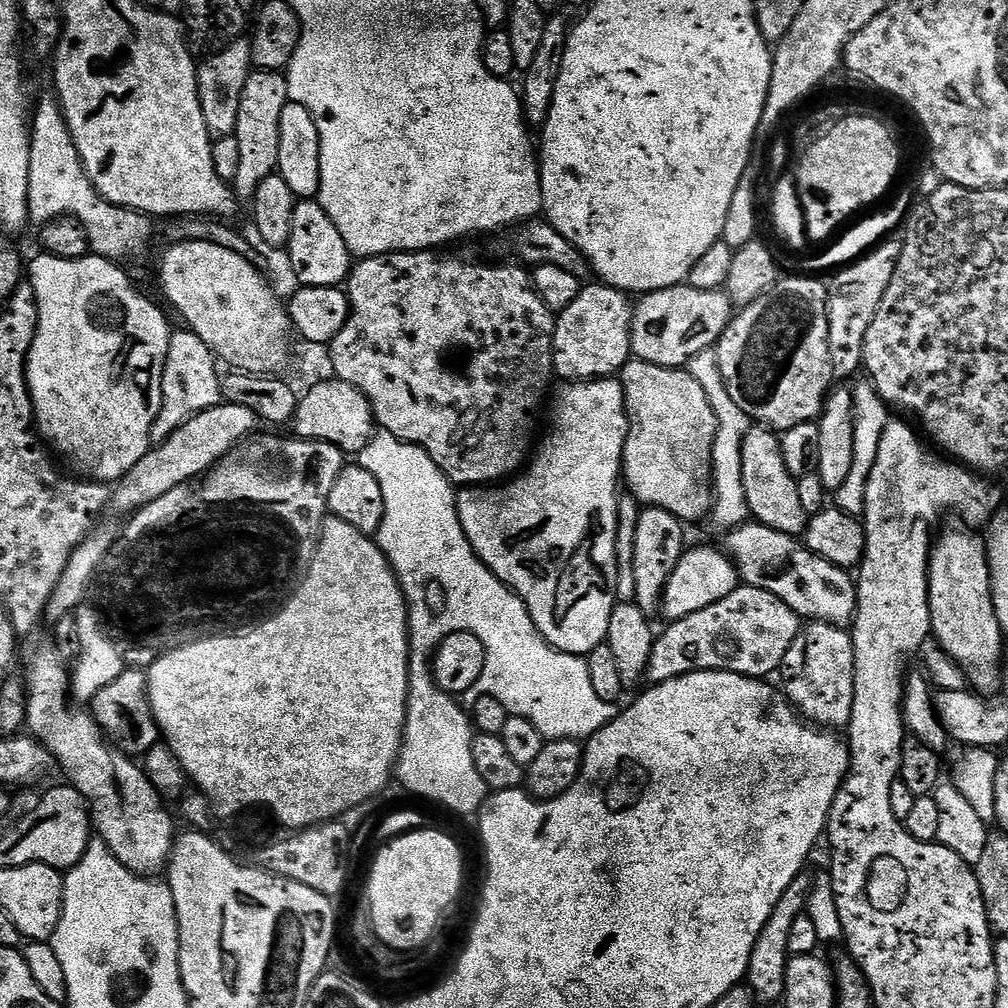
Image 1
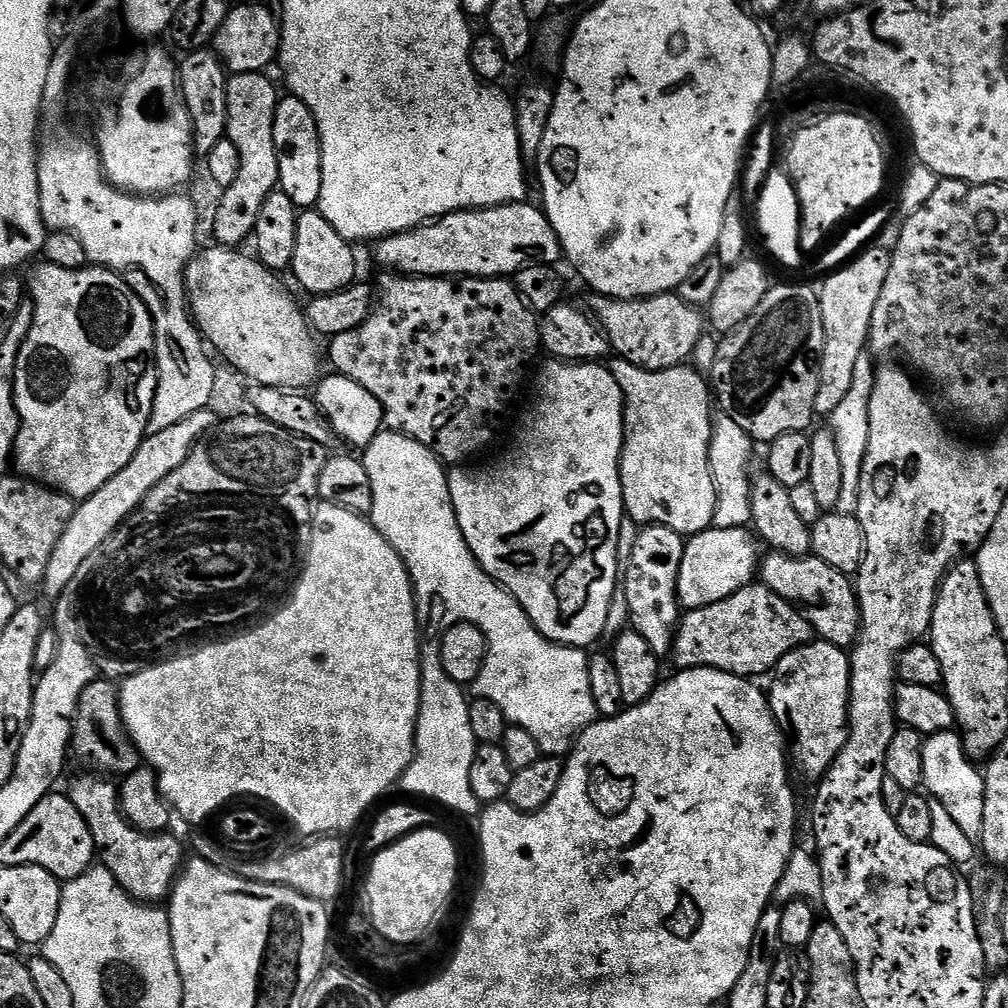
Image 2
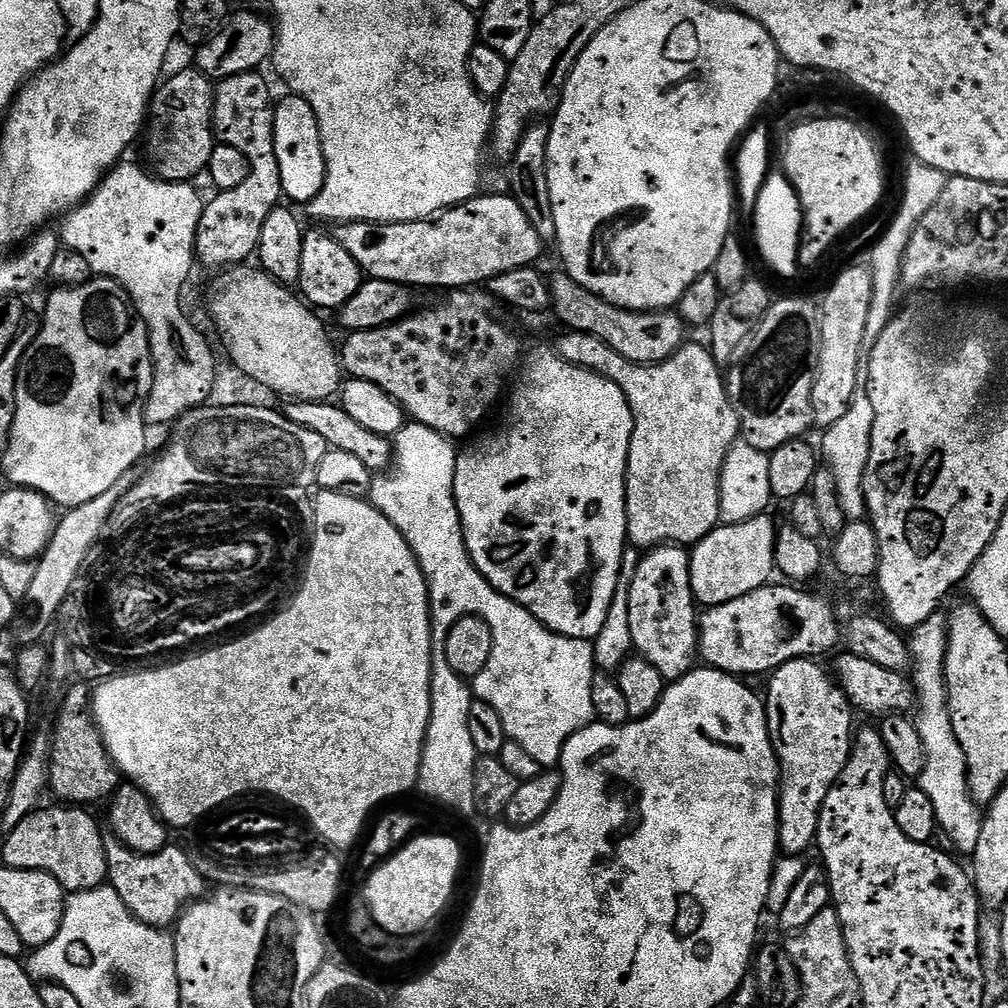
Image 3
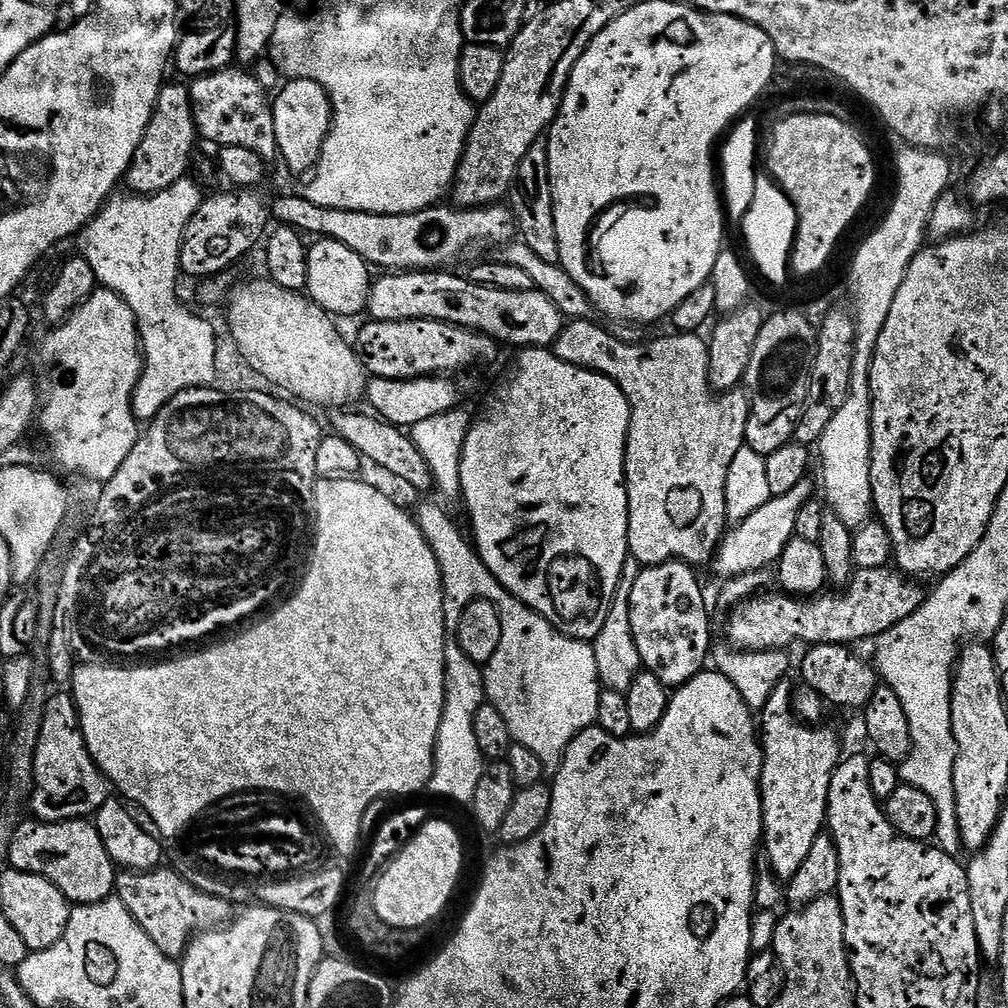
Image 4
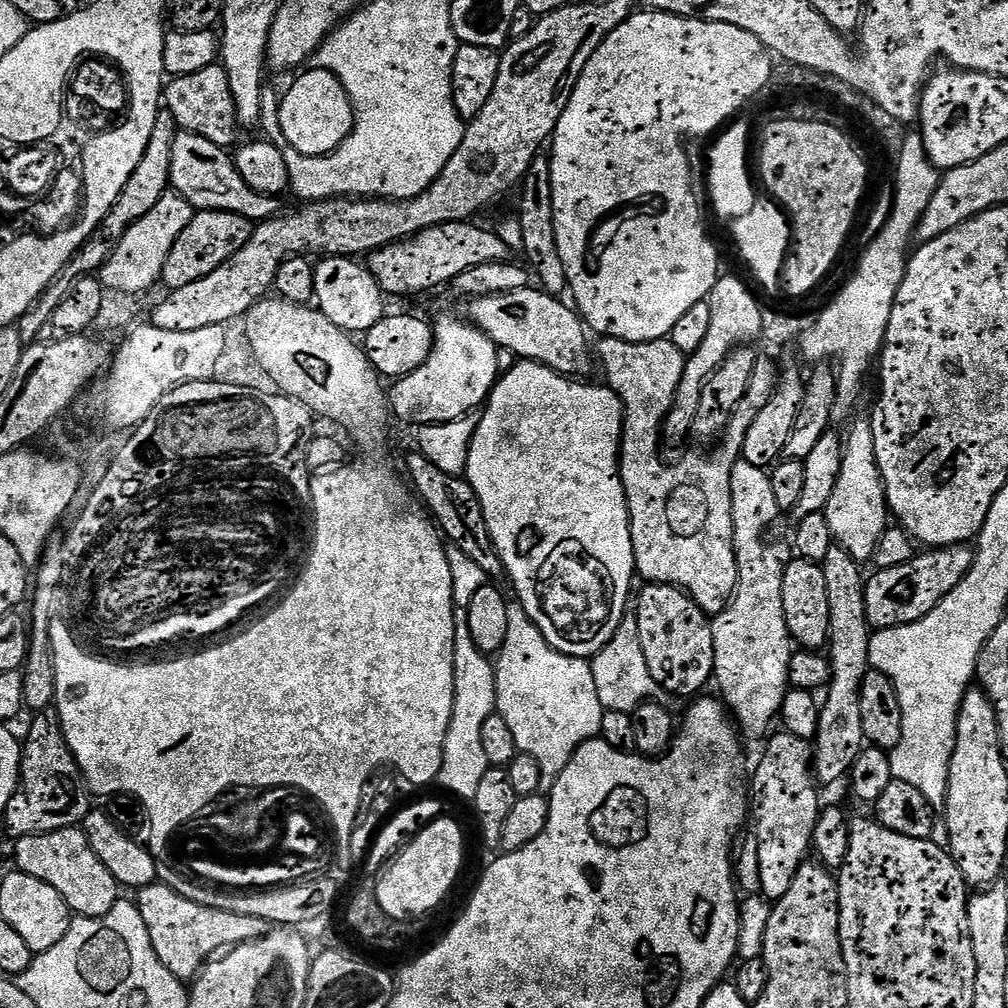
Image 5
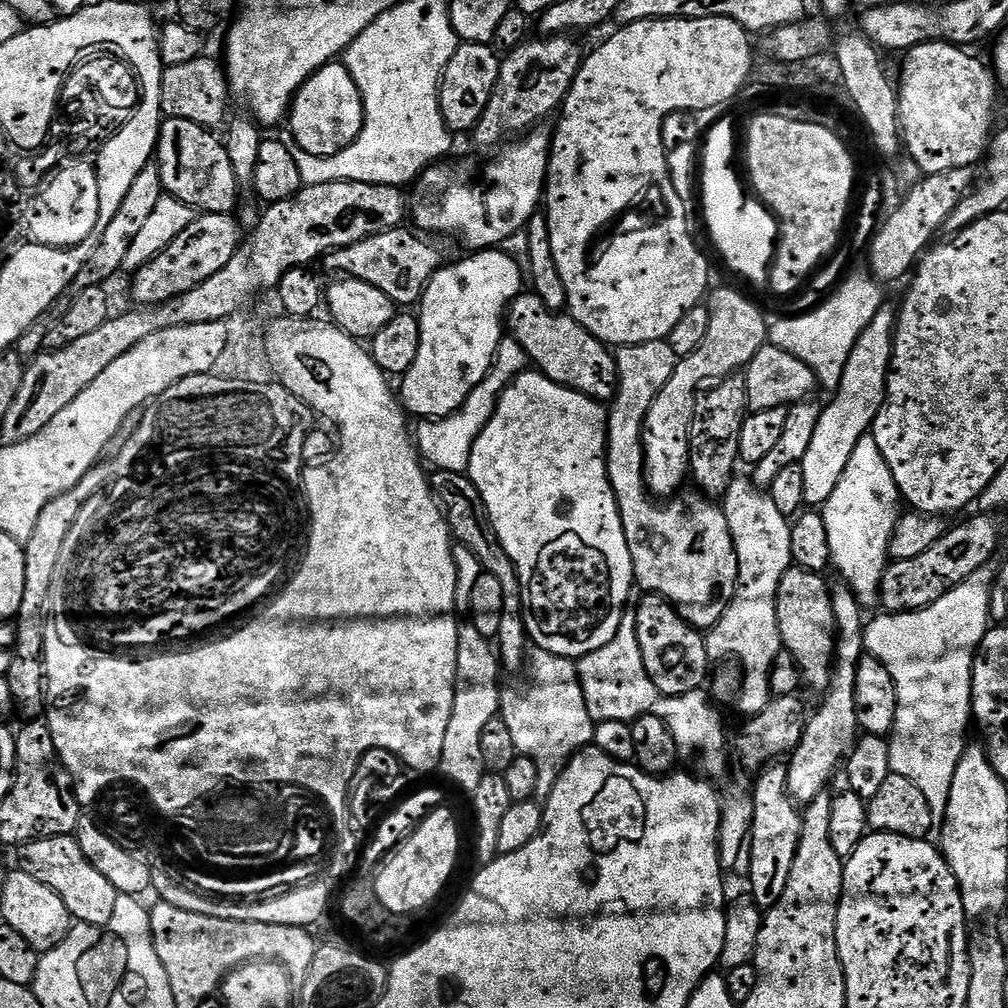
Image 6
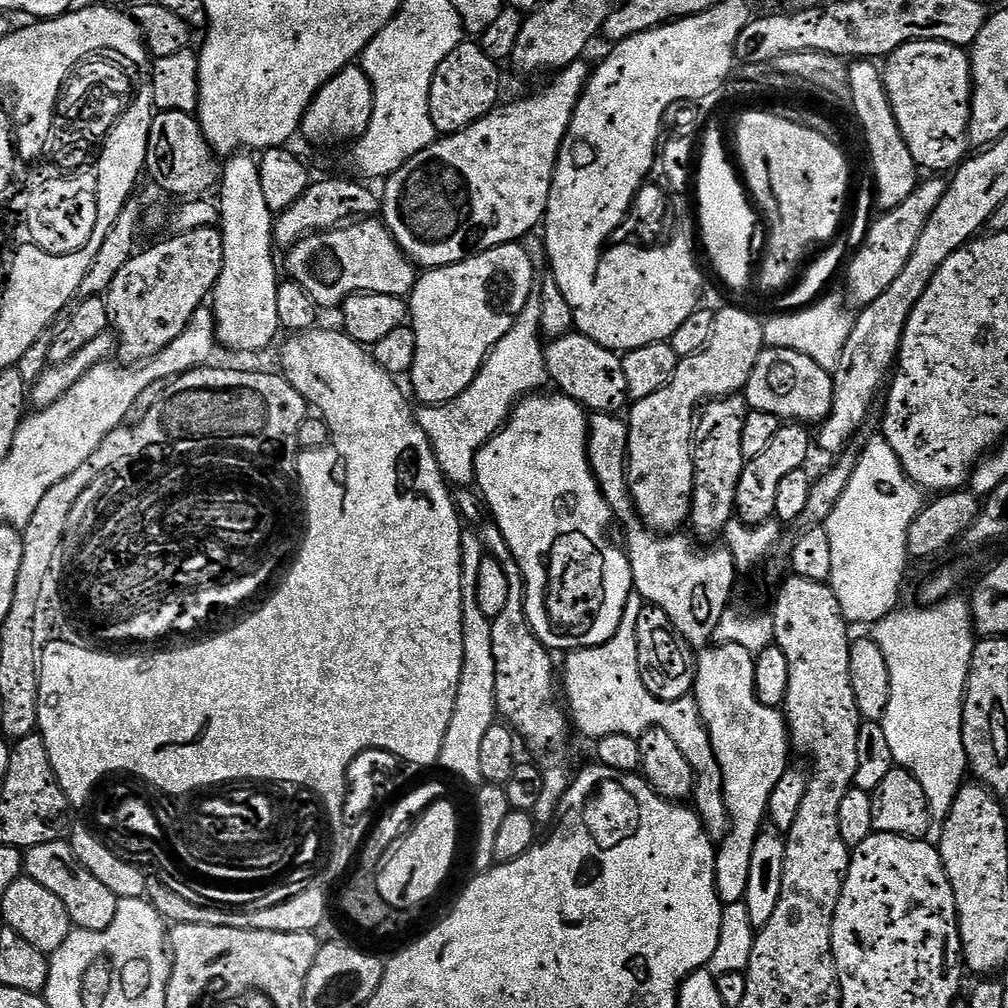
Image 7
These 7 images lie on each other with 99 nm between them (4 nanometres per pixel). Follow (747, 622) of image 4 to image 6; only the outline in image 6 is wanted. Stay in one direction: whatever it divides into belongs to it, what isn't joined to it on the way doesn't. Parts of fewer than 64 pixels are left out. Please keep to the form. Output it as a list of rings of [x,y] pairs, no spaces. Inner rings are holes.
[[[992,514],[972,516],[957,528],[949,527],[930,550],[918,554],[918,558],[892,560],[884,572],[879,591],[879,607],[885,613],[917,612],[942,598],[954,586],[958,586],[974,570],[987,568],[993,562],[992,555],[1000,542],[1000,524]]]

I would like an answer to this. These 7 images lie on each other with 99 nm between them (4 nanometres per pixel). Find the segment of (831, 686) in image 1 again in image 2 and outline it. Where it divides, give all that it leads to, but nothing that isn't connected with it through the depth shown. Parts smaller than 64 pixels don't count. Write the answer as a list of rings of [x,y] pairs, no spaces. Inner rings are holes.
[[[805,644],[780,659],[774,676],[777,680],[767,693],[768,705],[778,726],[790,737],[795,767],[797,764],[813,782],[819,781],[828,775],[848,741],[848,695],[852,689],[849,653],[833,644]]]

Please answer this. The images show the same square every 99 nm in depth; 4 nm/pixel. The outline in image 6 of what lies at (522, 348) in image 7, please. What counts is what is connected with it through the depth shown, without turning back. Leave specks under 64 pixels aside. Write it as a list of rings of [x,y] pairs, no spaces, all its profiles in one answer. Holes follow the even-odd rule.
[[[511,338],[501,340],[500,349],[496,351],[496,360],[488,371],[488,377],[482,382],[478,382],[478,386],[474,386],[470,398],[466,398],[466,402],[457,412],[439,418],[424,418],[417,423],[420,424],[417,428],[415,425],[414,443],[421,457],[429,465],[432,463],[433,469],[467,473],[474,442],[486,426],[486,422],[490,422],[490,418],[498,406],[498,398],[504,393],[506,385],[525,371],[529,364],[526,350],[522,350],[522,346],[517,340]]]

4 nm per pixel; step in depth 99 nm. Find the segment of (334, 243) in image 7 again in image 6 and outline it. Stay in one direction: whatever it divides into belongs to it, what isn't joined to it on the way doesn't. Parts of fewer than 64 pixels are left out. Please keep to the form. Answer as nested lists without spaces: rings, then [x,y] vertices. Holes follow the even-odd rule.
[[[401,226],[389,232],[374,234],[370,238],[362,238],[362,242],[354,242],[354,246],[329,252],[323,257],[322,264],[336,272],[332,274],[353,276],[362,282],[370,282],[370,286],[378,286],[378,290],[382,290],[382,294],[390,297],[397,306],[415,305],[424,295],[424,287],[445,260],[435,239],[415,231],[407,232],[406,229]]]

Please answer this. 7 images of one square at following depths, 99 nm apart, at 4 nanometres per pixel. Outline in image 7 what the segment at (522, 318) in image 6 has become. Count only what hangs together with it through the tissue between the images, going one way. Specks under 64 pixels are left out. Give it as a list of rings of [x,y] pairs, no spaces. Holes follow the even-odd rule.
[[[575,330],[567,336],[559,336],[545,347],[544,357],[549,381],[553,385],[556,383],[563,395],[577,400],[589,413],[620,414],[629,407],[630,397],[623,359],[589,336],[582,336]]]

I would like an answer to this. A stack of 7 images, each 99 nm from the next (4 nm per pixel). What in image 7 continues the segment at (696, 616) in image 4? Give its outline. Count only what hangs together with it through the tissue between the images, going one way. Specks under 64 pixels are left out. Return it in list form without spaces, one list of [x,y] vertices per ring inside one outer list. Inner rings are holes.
[[[645,603],[642,614],[638,614],[638,670],[642,674],[642,682],[646,682],[646,690],[654,694],[654,698],[663,700],[683,700],[696,687],[696,657],[697,653],[678,634],[674,622],[666,618],[666,610],[655,608],[653,604]]]

